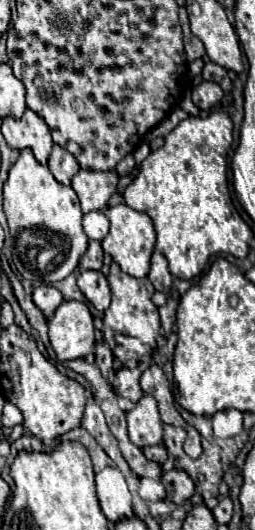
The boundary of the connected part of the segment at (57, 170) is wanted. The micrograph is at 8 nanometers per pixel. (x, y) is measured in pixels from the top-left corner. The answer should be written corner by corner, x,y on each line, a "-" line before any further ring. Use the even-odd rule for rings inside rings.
53,146
53,152
49,156
49,170
51,170
51,174
55,176
57,182
69,186
75,172
79,172
79,164
67,150

